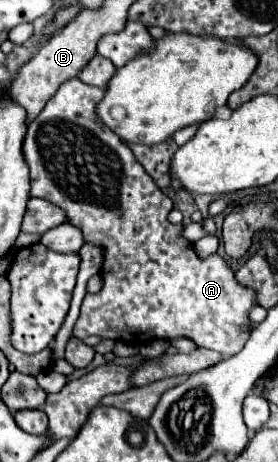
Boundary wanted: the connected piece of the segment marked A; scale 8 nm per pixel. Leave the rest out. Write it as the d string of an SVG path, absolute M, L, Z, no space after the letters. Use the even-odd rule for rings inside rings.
M70 79L66 81L64 85L60 85L60 89L56 91L56 95L52 95L52 99L48 99L46 107L42 109L42 113L28 125L28 131L26 131L26 137L24 137L24 145L22 145L22 151L24 151L24 159L30 167L30 197L42 197L46 201L50 201L52 205L60 207L64 213L66 213L66 221L72 223L74 227L78 227L82 231L82 237L88 245L96 245L104 251L104 265L102 265L102 289L92 295L92 293L86 293L84 301L82 301L82 309L80 309L80 317L74 325L74 335L78 339L86 339L88 335L98 335L102 339L114 339L114 341L124 341L124 343L130 343L130 345L142 345L144 341L152 341L152 339L176 339L176 337L188 337L192 339L198 347L206 347L206 349L214 349L218 353L222 353L224 357L232 357L236 353L242 351L242 347L246 345L252 329L254 329L254 323L250 321L248 313L250 309L254 309L258 305L258 291L252 289L252 287L244 287L236 281L236 273L234 269L226 263L226 259L222 259L218 253L202 259L198 257L198 253L194 251L194 243L188 241L184 235L182 235L182 223L174 225L168 221L168 213L172 209L172 201L168 195L164 195L158 185L152 181L152 177L144 171L144 167L136 161L136 157L132 155L130 147L114 133L110 131L108 127L104 127L104 123L96 117L96 103L102 99L104 91L102 89L96 89L96 87L90 87L90 85L84 85L80 79Z

